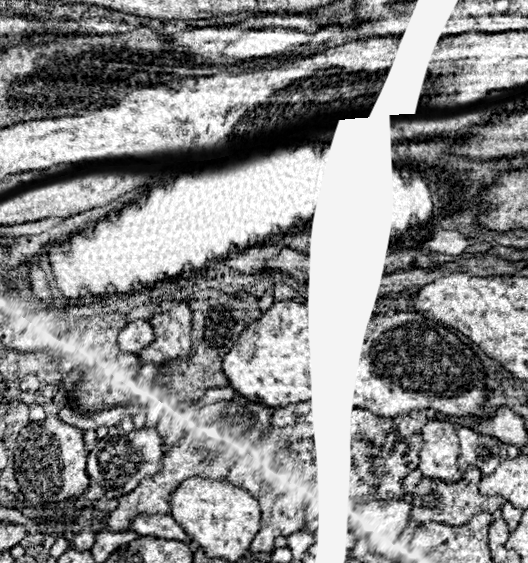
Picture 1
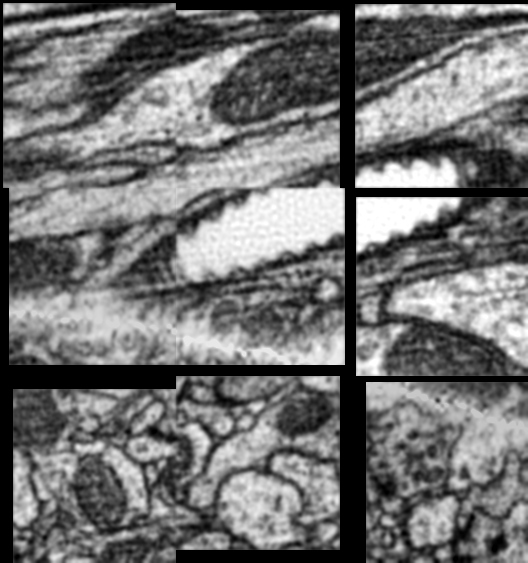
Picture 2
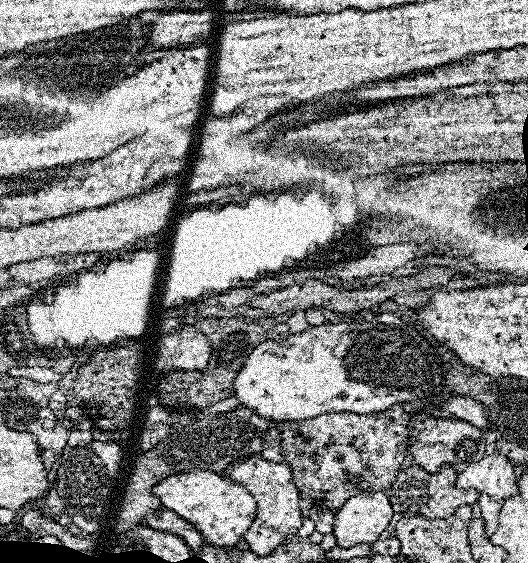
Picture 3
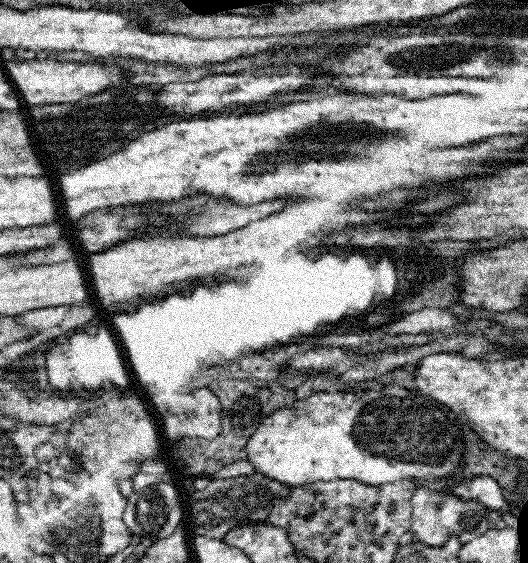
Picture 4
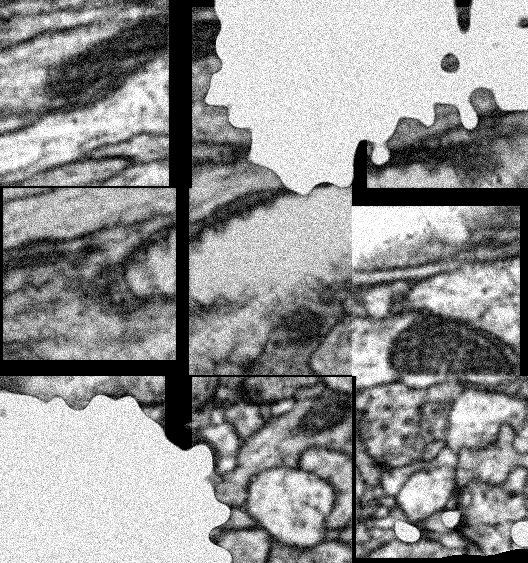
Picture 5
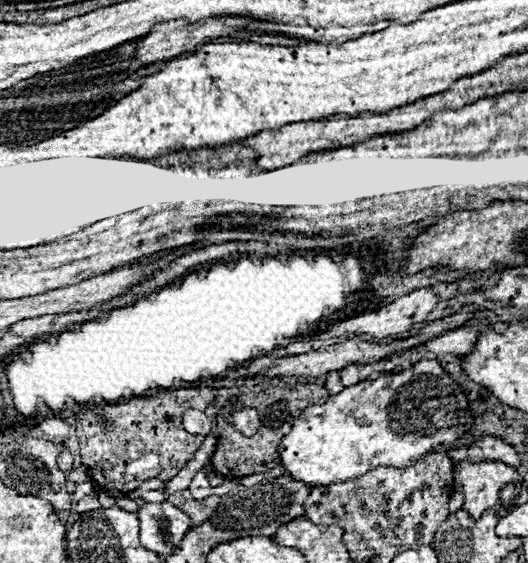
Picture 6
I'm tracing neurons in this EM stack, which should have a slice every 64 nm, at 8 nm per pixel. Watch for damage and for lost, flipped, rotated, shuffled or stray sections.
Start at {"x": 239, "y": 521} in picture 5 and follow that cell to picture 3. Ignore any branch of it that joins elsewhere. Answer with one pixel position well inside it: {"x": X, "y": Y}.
{"x": 164, "y": 521}

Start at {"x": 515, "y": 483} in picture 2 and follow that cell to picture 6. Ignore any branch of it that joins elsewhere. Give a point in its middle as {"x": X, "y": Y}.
{"x": 461, "y": 543}

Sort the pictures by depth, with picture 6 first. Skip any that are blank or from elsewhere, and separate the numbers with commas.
6, 3, 4, 1, 5, 2

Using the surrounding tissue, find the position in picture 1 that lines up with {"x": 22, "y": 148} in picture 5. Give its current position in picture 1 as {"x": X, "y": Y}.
{"x": 0, "y": 148}

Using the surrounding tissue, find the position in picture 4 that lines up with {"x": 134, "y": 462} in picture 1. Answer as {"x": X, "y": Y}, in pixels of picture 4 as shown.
{"x": 171, "y": 510}

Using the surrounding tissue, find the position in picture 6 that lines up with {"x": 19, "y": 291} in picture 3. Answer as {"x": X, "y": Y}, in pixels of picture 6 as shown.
{"x": 26, "y": 343}

